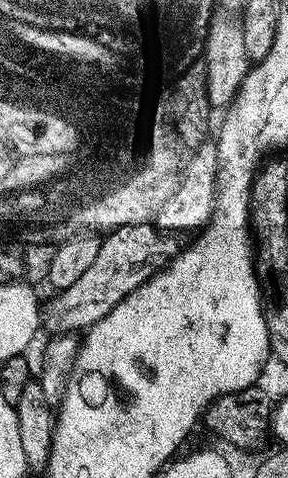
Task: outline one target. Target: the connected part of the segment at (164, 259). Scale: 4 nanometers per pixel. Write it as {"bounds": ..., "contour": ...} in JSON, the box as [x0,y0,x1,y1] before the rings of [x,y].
{"bounds":[45,222,181,333],"contour":[[[154,222],[125,225],[102,236],[97,261],[69,289],[52,294],[51,304],[45,307],[45,327],[51,333],[83,333],[101,317],[111,313],[129,293],[149,281],[167,266],[181,250],[174,234],[160,231]]]}

